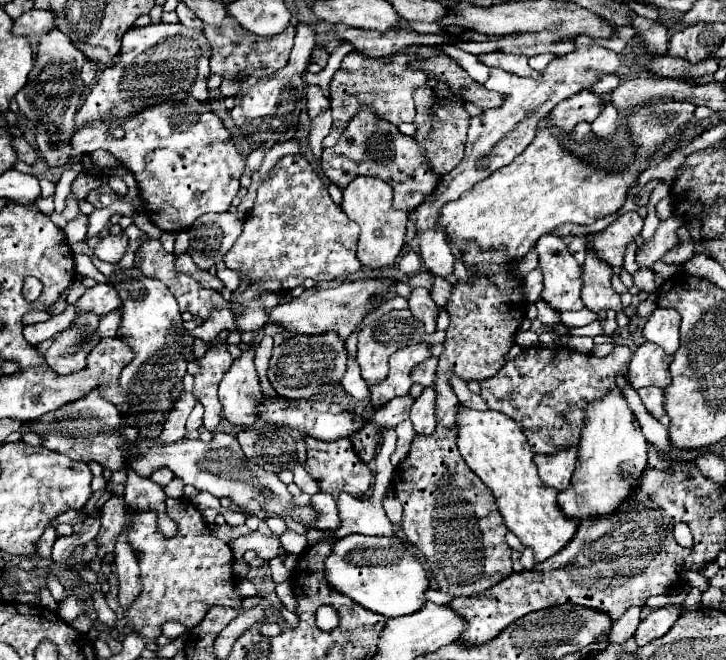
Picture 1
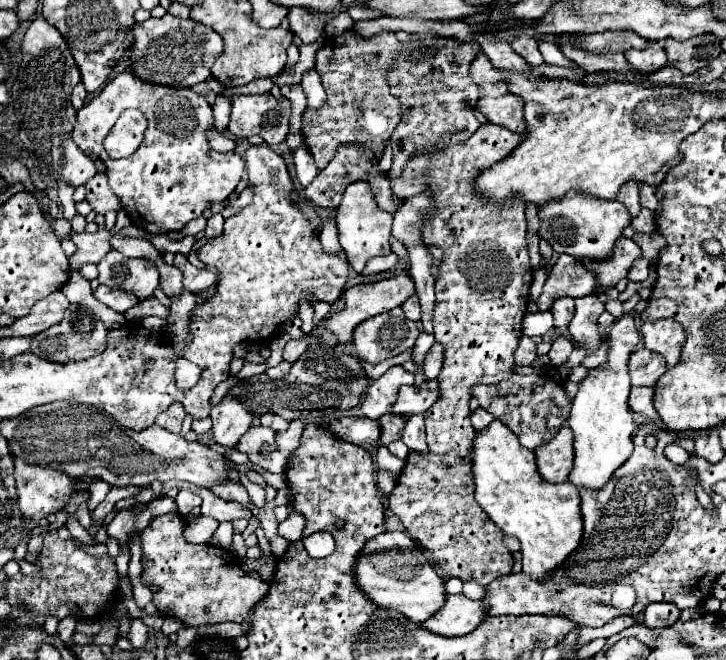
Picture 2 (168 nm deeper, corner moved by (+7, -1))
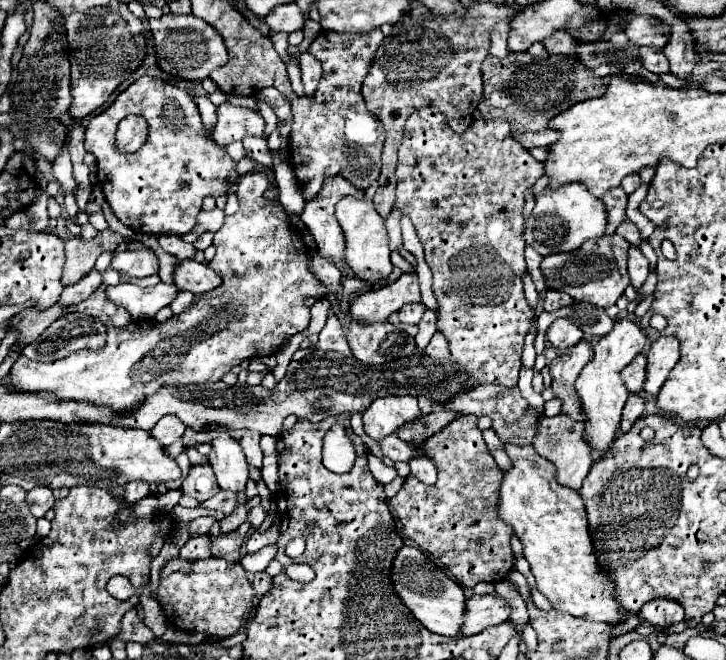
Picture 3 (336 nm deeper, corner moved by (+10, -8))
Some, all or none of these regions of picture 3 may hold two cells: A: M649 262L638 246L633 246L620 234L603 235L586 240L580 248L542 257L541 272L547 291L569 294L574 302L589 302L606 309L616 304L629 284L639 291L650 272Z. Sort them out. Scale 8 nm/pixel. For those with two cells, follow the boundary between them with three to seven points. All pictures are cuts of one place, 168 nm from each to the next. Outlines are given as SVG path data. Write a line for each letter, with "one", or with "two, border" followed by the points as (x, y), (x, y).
A: two, border (631, 245), (627, 250), (627, 273), (630, 283)

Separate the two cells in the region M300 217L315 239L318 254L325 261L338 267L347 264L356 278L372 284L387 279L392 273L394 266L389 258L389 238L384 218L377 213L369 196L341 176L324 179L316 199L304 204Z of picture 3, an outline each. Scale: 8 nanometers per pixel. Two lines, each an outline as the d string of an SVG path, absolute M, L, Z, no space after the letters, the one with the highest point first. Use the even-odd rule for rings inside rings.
M332 176L329 179L324 179L323 187L321 191L317 193L316 199L310 200L310 202L304 204L304 209L300 215L301 221L308 229L307 231L313 235L317 246L318 254L325 258L325 261L341 267L346 264L346 242L345 234L341 228L337 217L335 217L335 209L338 202L340 202L344 196L354 196L357 199L363 199L365 193L358 191L347 180L342 179L341 176Z
M344 196L336 205L335 217L345 234L346 264L356 278L372 284L387 279L394 268L389 258L389 238L385 220L375 210L371 198L364 196L363 199L357 199L354 196Z

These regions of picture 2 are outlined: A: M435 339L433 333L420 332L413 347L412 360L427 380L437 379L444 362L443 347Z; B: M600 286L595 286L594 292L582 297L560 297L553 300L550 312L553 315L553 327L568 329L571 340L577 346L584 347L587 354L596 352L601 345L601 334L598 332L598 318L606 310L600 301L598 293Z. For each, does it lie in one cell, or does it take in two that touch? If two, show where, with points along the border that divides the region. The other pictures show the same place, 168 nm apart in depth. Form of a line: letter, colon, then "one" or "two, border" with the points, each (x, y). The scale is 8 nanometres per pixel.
A: two, border (435, 341), (423, 357), (421, 371)
B: two, border (575, 298), (573, 317), (567, 328)

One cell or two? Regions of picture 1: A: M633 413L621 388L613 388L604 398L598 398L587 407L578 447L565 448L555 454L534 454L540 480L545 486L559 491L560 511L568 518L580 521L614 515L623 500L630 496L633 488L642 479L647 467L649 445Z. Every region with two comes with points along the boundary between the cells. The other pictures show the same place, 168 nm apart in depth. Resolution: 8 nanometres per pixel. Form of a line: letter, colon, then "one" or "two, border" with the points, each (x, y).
A: two, border (578, 447), (570, 481), (565, 488), (559, 491)

